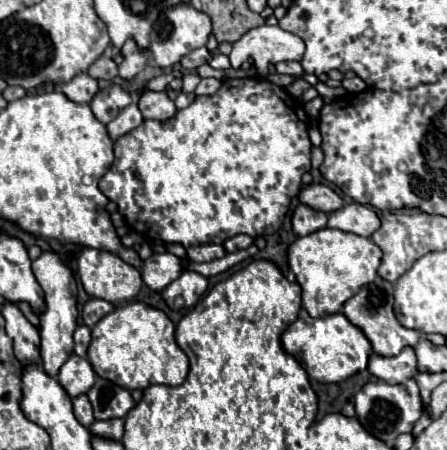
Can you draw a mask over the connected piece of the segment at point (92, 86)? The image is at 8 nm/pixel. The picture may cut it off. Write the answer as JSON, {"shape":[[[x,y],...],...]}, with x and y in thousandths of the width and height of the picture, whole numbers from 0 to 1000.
{"shape":[[[195,160],[186,164],[172,164],[168,173],[159,173],[154,182],[141,187],[136,204],[159,222],[159,227],[172,227],[172,231],[199,231],[208,222],[208,213],[217,209],[221,191],[217,191],[217,178],[204,173]]]}

